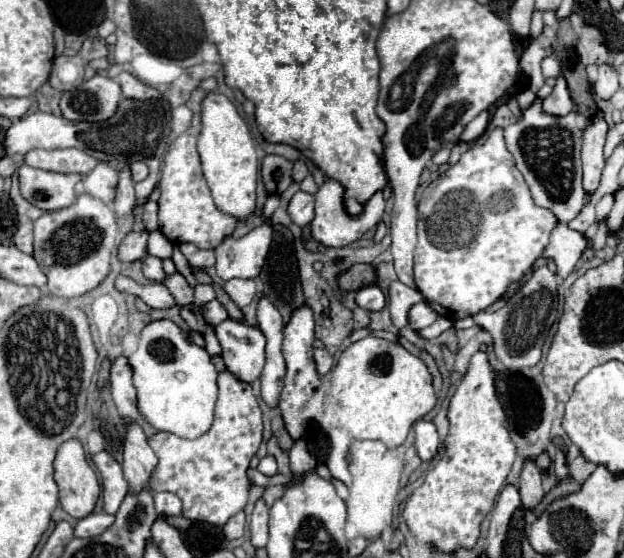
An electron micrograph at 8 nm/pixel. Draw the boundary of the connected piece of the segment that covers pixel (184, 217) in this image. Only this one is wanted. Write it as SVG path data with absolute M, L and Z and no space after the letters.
M199 113L193 117L191 127L181 133L165 153L161 171L161 197L159 197L159 229L173 243L195 243L199 249L215 249L223 239L231 237L237 225L233 215L219 211L211 199L209 187L201 173L201 161L197 153L197 135L201 131Z

